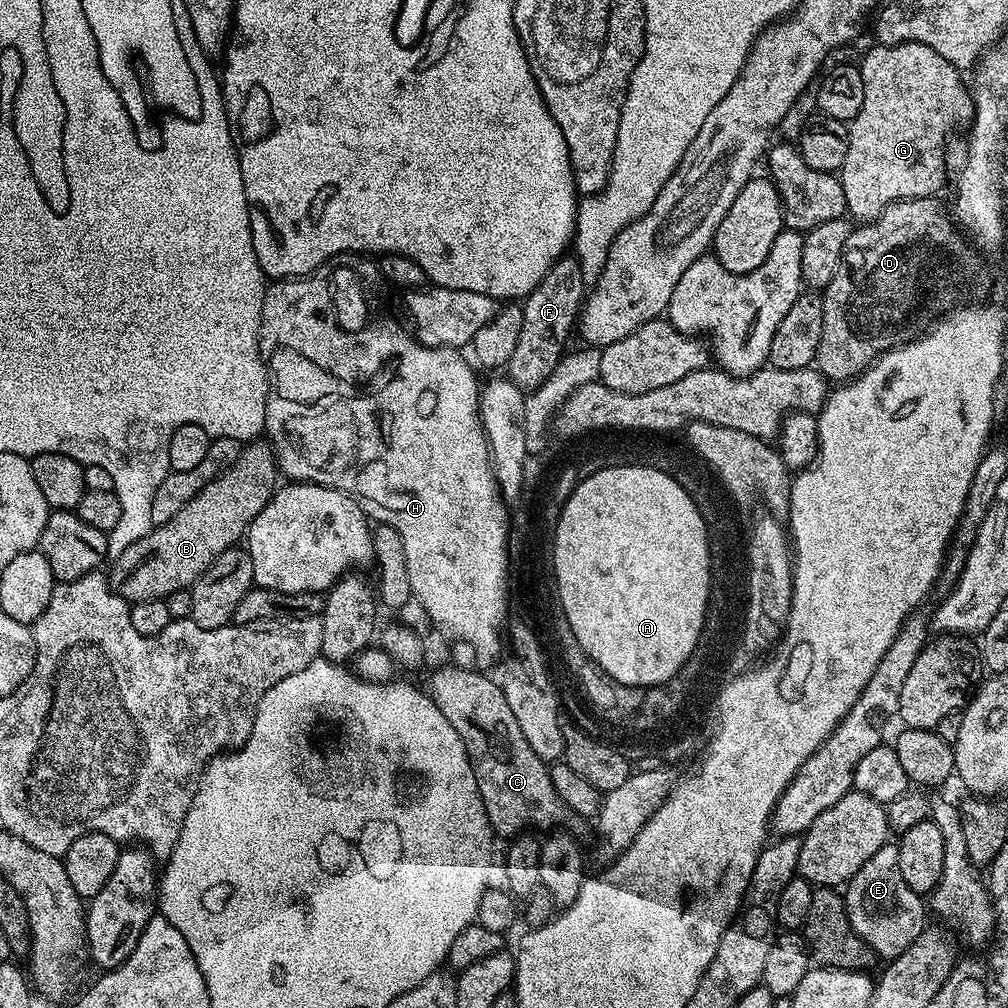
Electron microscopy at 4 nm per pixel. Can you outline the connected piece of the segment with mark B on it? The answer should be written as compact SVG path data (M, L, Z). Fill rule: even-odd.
M252 442L241 451L238 462L232 468L226 469L220 476L215 476L170 522L157 524L152 531L147 532L134 546L126 546L122 554L118 554L111 561L112 569L107 569L108 584L112 591L118 593L129 605L151 600L167 600L174 592L191 589L195 580L228 548L235 548L245 539L248 527L254 518L270 502L270 498L278 491L278 469L276 467L276 453L272 445L267 442Z

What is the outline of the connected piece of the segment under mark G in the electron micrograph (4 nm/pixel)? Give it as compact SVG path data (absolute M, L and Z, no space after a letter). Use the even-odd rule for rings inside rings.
M903 40L900 44L876 44L864 56L864 61L859 61L858 67L862 74L864 83L864 101L862 110L848 124L848 137L850 138L850 150L846 150L846 162L842 162L839 170L840 181L842 182L842 194L846 194L847 215L856 222L867 222L876 220L886 206L890 206L899 200L923 200L935 197L936 191L944 184L944 139L952 132L952 127L956 124L959 116L971 117L974 109L972 107L972 93L969 85L960 81L961 69L956 68L942 54L930 50L930 46L922 46L922 42L913 40Z

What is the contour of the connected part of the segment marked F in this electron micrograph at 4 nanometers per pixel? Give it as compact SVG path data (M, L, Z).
M565 254L549 270L546 278L538 282L536 289L523 297L522 334L518 334L518 346L514 346L514 354L510 354L510 362L506 366L508 379L523 390L533 390L541 381L549 378L554 366L562 362L563 356L560 355L564 352L568 331L577 327L585 299L586 281L582 266L575 255Z

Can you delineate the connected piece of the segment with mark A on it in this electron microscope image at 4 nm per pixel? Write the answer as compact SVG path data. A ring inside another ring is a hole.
M637 469L605 470L598 476L591 476L587 483L566 502L562 525L558 530L556 565L558 569L558 594L564 595L566 619L572 620L574 635L580 636L582 650L587 650L590 658L598 661L598 666L606 669L606 674L620 676L627 684L653 684L664 680L664 676L674 674L676 664L688 656L692 640L696 640L696 628L700 628L700 608L704 608L704 580L708 580L708 568L704 568L704 538L700 524L694 518L691 506L686 506L686 497L662 475L653 471Z

